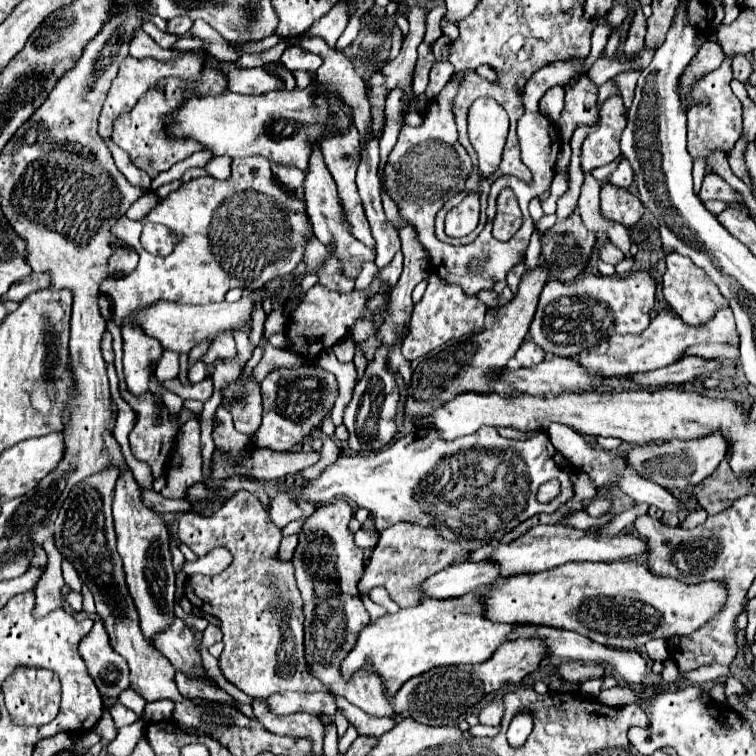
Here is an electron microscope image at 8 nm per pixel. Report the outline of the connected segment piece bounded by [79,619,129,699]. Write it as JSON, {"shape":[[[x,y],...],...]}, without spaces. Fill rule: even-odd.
{"shape":[[[99,619],[95,621],[93,629],[79,641],[79,655],[103,697],[117,699],[121,691],[129,687],[129,667],[121,655],[113,653],[105,627]]]}

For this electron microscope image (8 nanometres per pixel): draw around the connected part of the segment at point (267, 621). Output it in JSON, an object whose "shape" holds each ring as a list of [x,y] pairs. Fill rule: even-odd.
{"shape":[[[239,491],[229,497],[217,513],[211,517],[201,517],[195,513],[183,513],[179,521],[179,541],[185,543],[195,555],[205,555],[215,547],[225,547],[233,555],[231,565],[219,575],[191,575],[185,583],[187,599],[199,607],[203,613],[217,617],[223,623],[224,645],[219,657],[219,665],[223,675],[235,683],[249,697],[267,699],[273,693],[285,691],[327,691],[321,687],[321,681],[315,681],[305,665],[303,657],[303,611],[301,611],[301,595],[297,593],[293,581],[293,565],[275,559],[277,545],[281,541],[281,529],[277,529],[269,519],[265,507],[259,499],[249,491]]]}

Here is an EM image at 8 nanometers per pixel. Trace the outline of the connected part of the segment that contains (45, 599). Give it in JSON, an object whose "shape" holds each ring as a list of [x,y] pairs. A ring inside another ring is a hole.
{"shape":[[[49,537],[45,543],[45,551],[49,553],[49,569],[45,571],[45,577],[41,577],[35,595],[37,595],[37,603],[35,603],[35,617],[43,617],[49,611],[61,607],[61,587],[63,587],[63,577],[61,577],[61,553],[57,551],[57,547],[53,545],[53,537]]]}

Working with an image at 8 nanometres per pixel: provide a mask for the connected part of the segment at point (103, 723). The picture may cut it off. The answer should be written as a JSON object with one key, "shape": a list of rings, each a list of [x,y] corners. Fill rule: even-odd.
{"shape":[[[104,711],[102,717],[94,727],[94,732],[97,733],[105,742],[111,742],[117,736],[118,729],[108,711]]]}

